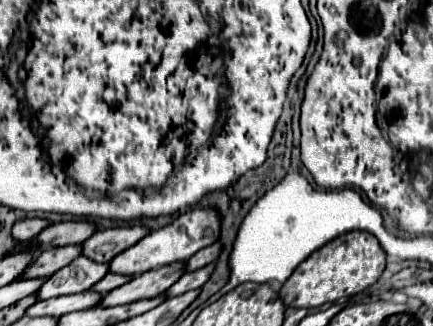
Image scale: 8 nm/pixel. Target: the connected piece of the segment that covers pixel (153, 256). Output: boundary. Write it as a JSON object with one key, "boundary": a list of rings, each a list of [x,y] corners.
{"boundary":[[[192,209],[174,219],[170,225],[142,237],[138,245],[132,245],[130,249],[126,249],[126,253],[114,257],[114,261],[108,263],[108,269],[118,275],[142,275],[150,269],[158,269],[174,261],[188,261],[202,247],[216,243],[218,235],[220,235],[220,217],[214,209]]]}

